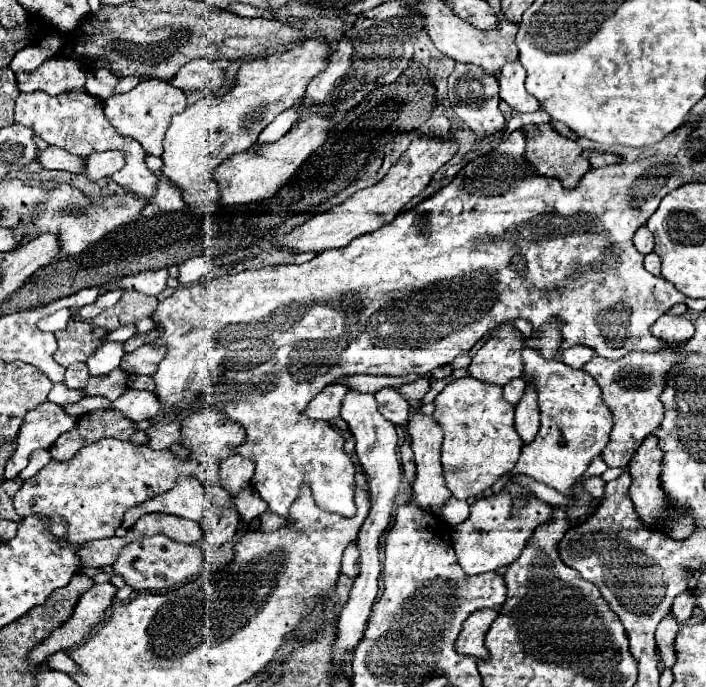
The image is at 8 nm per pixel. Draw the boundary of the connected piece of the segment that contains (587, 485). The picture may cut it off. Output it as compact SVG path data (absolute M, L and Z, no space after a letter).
M590 477L586 481L582 481L582 487L586 493L590 493L594 499L600 499L604 493L604 481L600 477Z

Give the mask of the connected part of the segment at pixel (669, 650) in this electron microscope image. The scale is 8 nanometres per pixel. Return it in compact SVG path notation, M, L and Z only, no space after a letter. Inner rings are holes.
M670 613L660 621L658 629L656 629L656 645L662 657L664 667L672 667L676 657L674 657L674 637L680 631L680 625L676 621L676 617L672 617Z

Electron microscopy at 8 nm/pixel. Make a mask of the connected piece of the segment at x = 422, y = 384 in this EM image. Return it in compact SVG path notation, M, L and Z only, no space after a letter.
M424 377L424 379L418 379L418 381L414 381L414 383L402 385L398 391L400 391L406 399L416 399L416 401L420 401L420 399L430 391L430 381Z

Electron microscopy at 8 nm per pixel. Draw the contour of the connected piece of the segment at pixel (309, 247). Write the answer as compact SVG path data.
M414 139L410 147L404 151L404 155L396 161L396 165L390 167L386 177L378 181L372 187L366 187L362 191L356 191L350 199L346 199L342 205L332 207L330 211L314 215L314 219L306 221L304 225L296 227L290 235L284 237L282 247L292 249L296 253L304 251L326 251L326 249L338 249L348 245L352 239L376 231L382 225L390 223L404 205L418 195L432 179L432 175L452 159L452 155L458 151L458 145L450 141L436 141L436 139Z

